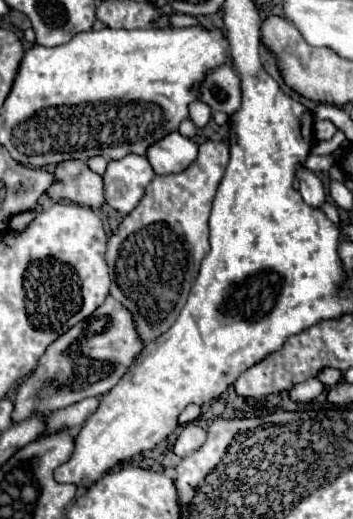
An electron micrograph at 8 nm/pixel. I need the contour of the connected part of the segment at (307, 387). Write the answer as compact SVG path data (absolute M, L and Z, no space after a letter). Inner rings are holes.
M312 378L312 380L306 380L300 386L292 388L290 390L290 400L292 402L310 402L318 394L322 394L322 390L324 390L324 384L320 384L318 378Z

